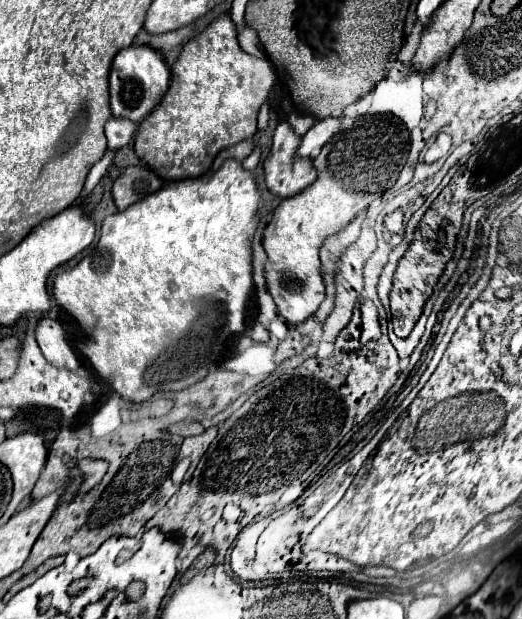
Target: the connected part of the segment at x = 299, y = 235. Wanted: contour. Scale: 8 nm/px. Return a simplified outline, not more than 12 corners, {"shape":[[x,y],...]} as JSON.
{"shape":[[359,120],[275,208],[265,278],[289,324],[325,298],[323,240],[397,182],[409,136]]}

